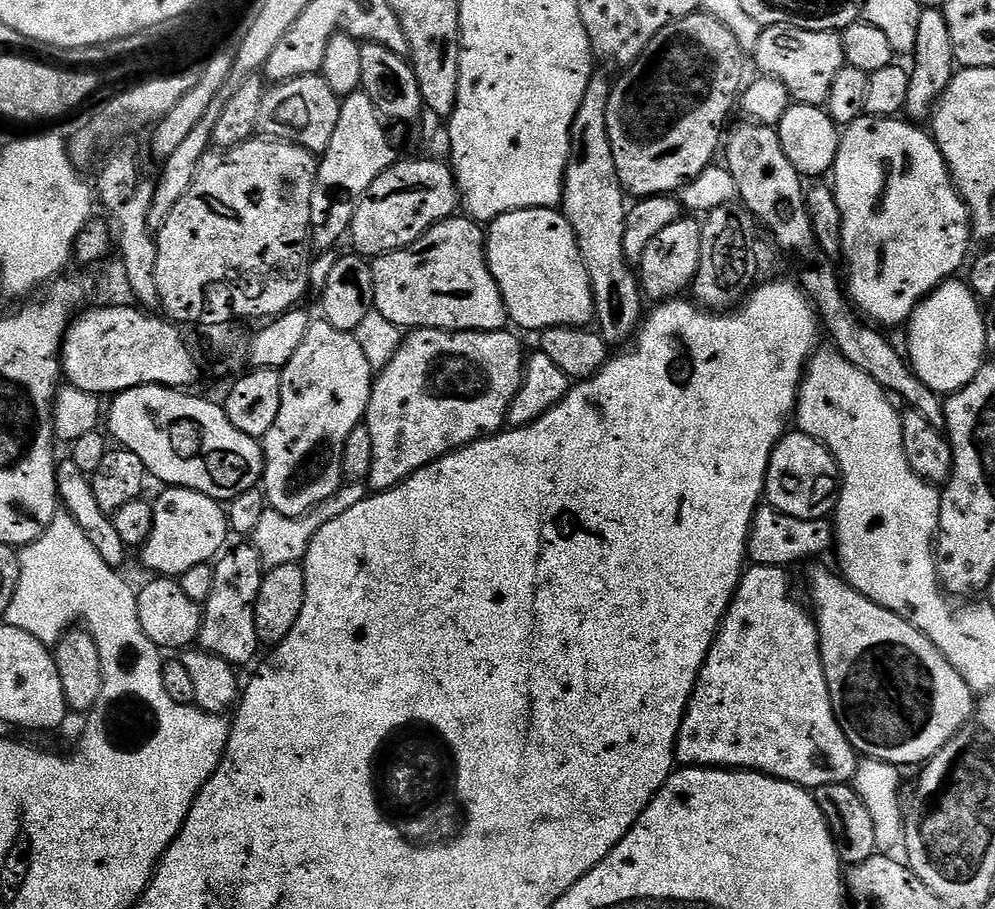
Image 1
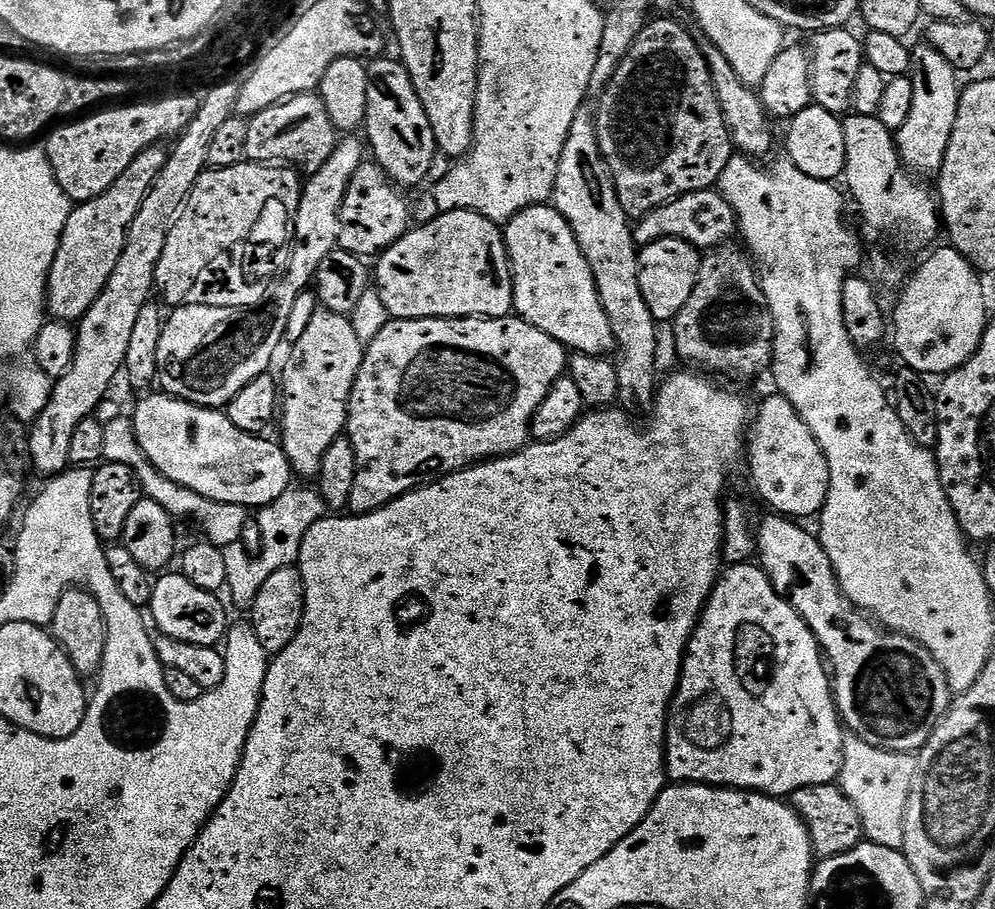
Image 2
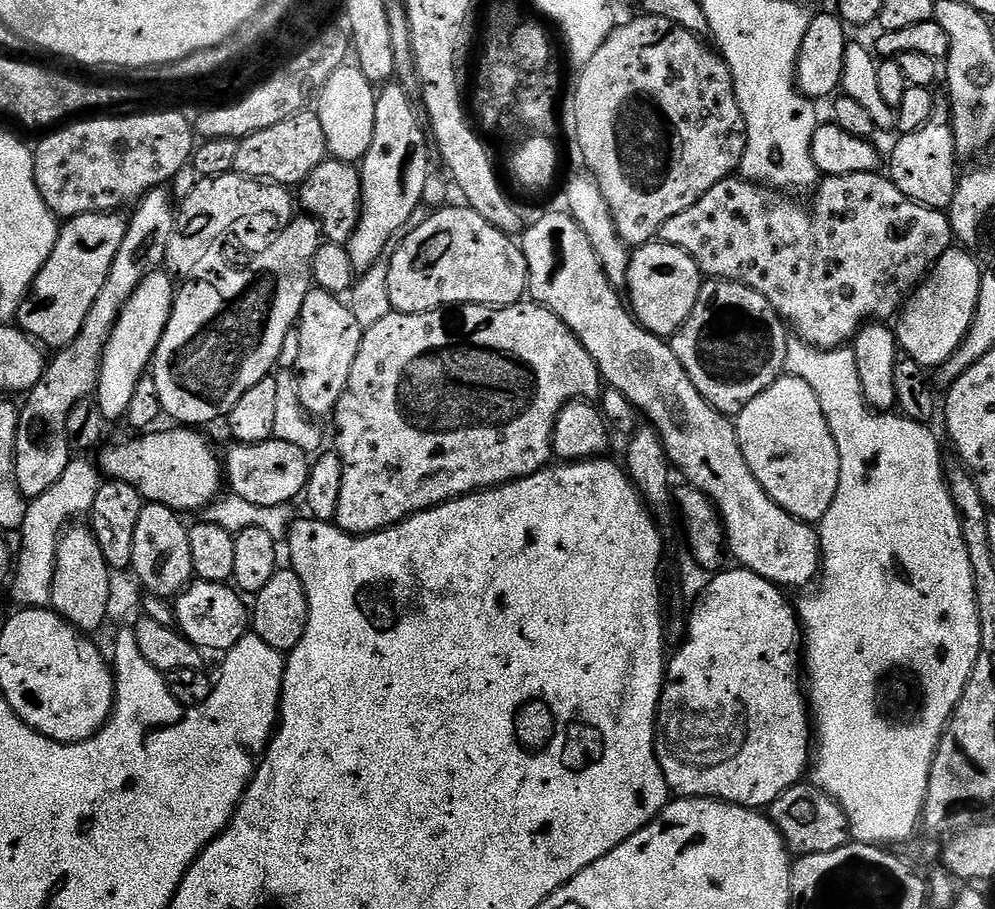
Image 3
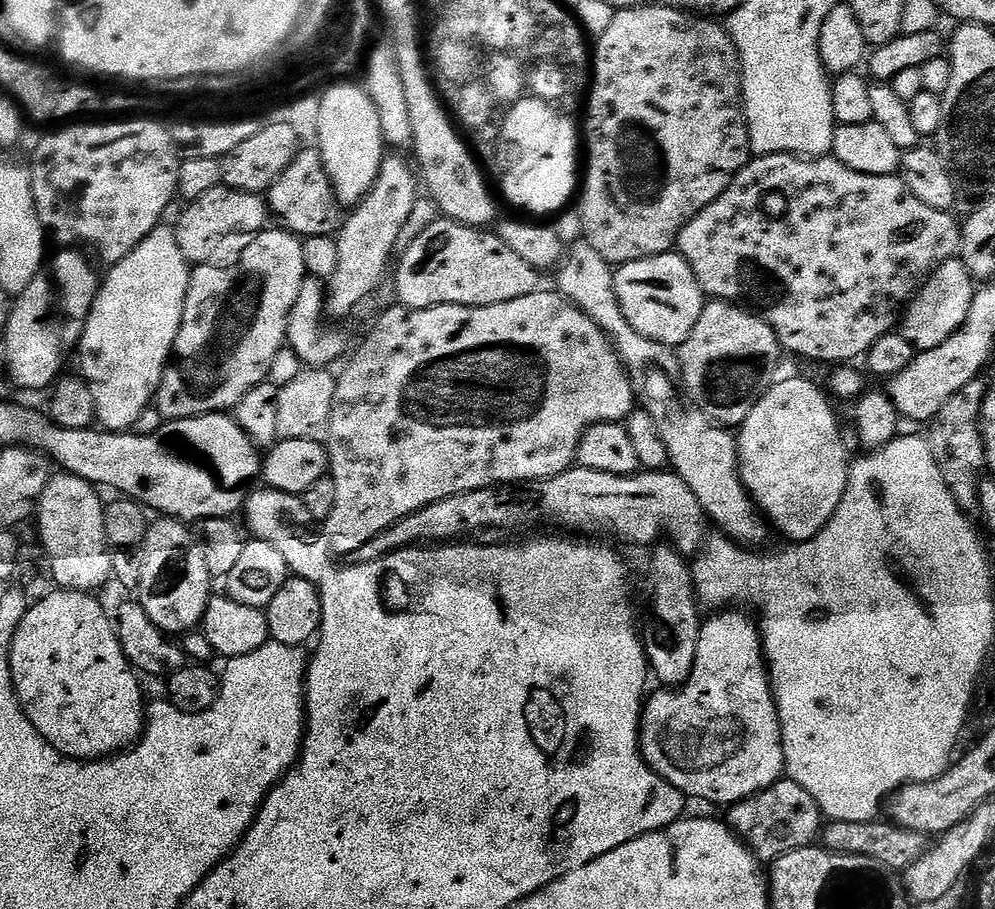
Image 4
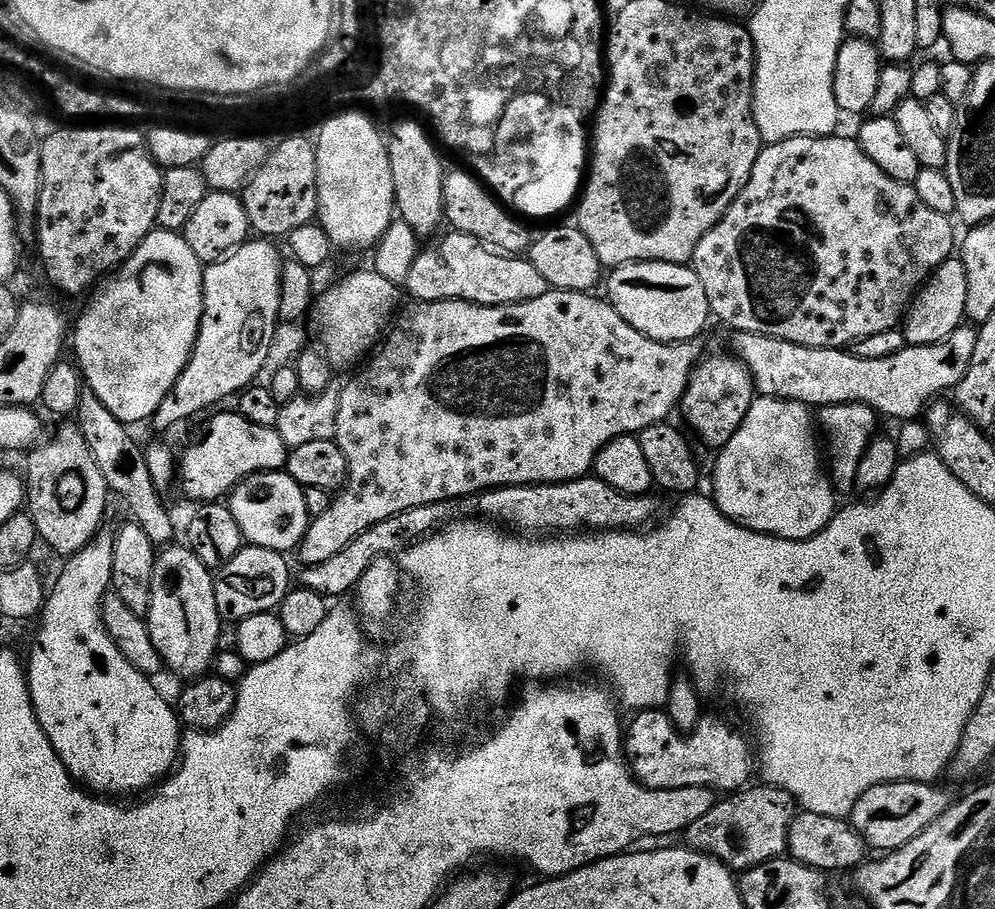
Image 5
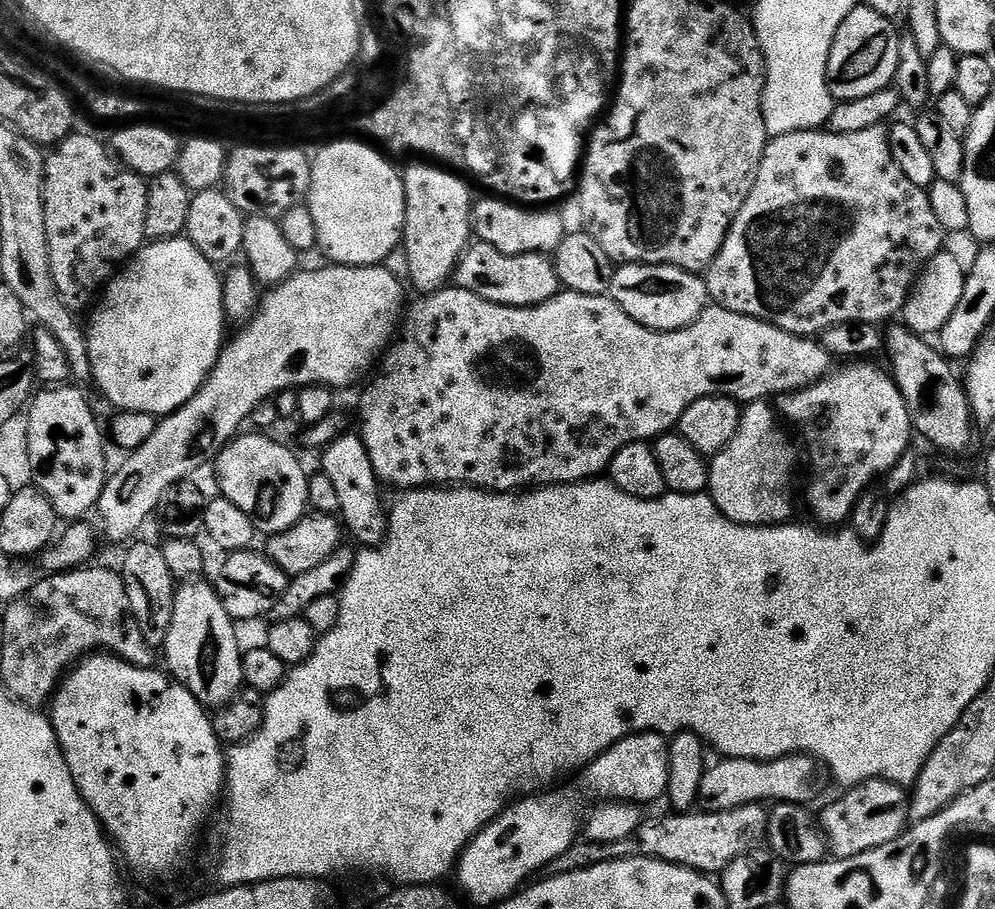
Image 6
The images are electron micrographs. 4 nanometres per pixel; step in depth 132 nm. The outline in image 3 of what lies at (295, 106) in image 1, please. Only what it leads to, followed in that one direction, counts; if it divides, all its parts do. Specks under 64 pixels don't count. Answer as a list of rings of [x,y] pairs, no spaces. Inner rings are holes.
[[[305,110],[241,140],[234,166],[239,175],[247,176],[250,180],[273,180],[276,184],[299,186],[328,155],[326,134],[319,115],[315,111]]]

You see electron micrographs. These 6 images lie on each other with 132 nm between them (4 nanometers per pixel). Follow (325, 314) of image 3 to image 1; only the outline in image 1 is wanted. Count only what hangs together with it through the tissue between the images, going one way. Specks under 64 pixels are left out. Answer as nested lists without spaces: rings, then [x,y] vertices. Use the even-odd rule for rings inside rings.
[[[322,318],[313,319],[311,323],[309,323],[308,329],[306,330],[306,338],[302,338],[302,346],[298,346],[294,358],[290,358],[290,362],[280,372],[280,381],[282,382],[282,406],[278,406],[278,418],[274,418],[274,426],[270,426],[270,430],[262,438],[262,447],[264,449],[262,491],[268,499],[269,508],[273,508],[273,510],[283,516],[301,516],[309,512],[314,506],[326,502],[326,498],[330,498],[330,494],[337,492],[341,484],[345,483],[344,471],[342,470],[342,450],[346,446],[346,438],[350,438],[352,431],[361,427],[364,415],[368,409],[368,403],[370,402],[373,379],[374,373],[370,362],[366,362],[366,354],[363,353],[362,346],[358,346],[358,342],[353,333],[334,330],[334,326],[330,326],[330,322],[326,322]]]

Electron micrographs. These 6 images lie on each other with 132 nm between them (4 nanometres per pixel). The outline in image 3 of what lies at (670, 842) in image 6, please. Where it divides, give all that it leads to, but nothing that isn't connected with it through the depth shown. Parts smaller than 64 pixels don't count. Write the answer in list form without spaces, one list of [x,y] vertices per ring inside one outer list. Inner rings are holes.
[[[812,782],[798,783],[783,792],[773,804],[768,805],[766,815],[776,827],[779,836],[784,839],[789,853],[796,858],[810,854],[826,854],[830,850],[838,850],[850,840],[844,808]]]

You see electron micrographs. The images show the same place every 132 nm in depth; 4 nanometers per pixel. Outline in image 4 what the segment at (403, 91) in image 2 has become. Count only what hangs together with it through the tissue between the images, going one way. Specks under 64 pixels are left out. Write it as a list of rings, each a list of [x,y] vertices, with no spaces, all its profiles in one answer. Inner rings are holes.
[[[385,155],[374,186],[339,225],[338,266],[334,266],[334,274],[324,286],[324,315],[329,321],[346,319],[383,282],[387,272],[389,275],[388,259],[404,232],[404,223],[416,208],[416,184],[418,188],[413,165],[400,156],[403,155]]]

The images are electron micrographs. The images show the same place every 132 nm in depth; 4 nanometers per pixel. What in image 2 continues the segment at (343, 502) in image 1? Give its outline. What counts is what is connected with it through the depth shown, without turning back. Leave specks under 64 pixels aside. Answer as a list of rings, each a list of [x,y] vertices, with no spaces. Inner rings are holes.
[[[289,486],[281,496],[274,498],[274,502],[259,509],[255,517],[262,530],[259,552],[253,554],[241,543],[223,547],[226,558],[226,592],[232,595],[233,609],[251,609],[254,598],[258,598],[258,590],[262,590],[262,585],[268,581],[270,574],[283,568],[291,568],[299,561],[302,538],[306,538],[306,530],[310,530],[314,522],[324,519],[326,509],[319,491],[315,487],[296,487]]]

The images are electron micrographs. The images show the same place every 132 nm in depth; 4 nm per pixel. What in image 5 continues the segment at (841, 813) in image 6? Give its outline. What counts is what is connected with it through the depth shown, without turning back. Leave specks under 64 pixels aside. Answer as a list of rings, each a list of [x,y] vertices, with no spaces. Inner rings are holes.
[[[899,780],[889,784],[879,784],[862,794],[854,806],[850,817],[850,823],[856,832],[869,844],[871,849],[881,848],[881,853],[887,854],[896,848],[906,846],[922,830],[939,818],[954,802],[944,788],[939,788],[939,783],[919,784],[913,780]]]

